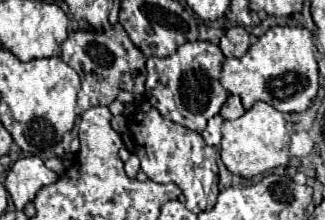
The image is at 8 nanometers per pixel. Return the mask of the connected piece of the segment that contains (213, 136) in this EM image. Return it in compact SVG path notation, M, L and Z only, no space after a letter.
M217 114L217 116L213 116L213 118L207 122L207 128L201 132L201 136L203 136L203 140L205 140L209 146L219 148L219 144L221 144L221 130L223 130L223 118Z

